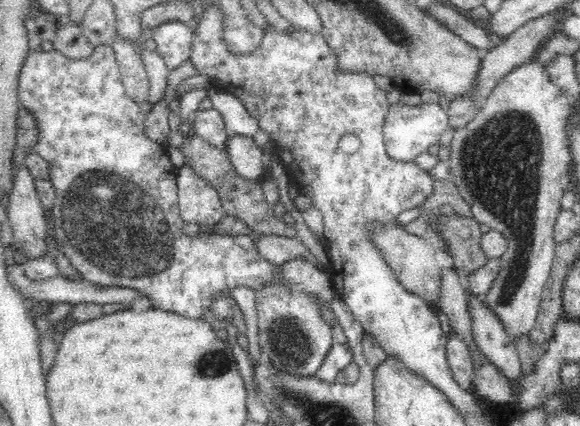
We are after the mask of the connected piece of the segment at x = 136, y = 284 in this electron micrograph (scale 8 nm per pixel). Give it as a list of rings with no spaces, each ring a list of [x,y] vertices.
[[[99,45],[99,47],[95,47],[95,53],[89,59],[79,60],[68,59],[65,55],[57,53],[56,50],[43,51],[37,46],[32,46],[24,59],[19,73],[18,101],[21,108],[33,113],[39,125],[39,137],[37,137],[37,143],[35,143],[33,151],[47,160],[48,174],[50,175],[53,188],[55,188],[56,198],[53,207],[50,209],[51,219],[53,219],[53,233],[55,233],[54,245],[66,258],[69,258],[71,266],[78,272],[81,272],[82,279],[105,287],[115,286],[137,289],[143,292],[143,297],[150,300],[151,307],[163,308],[163,311],[177,312],[177,314],[191,319],[205,320],[205,322],[210,323],[210,327],[214,331],[231,329],[232,321],[232,317],[216,319],[215,315],[212,315],[210,305],[215,296],[229,294],[230,289],[241,286],[259,290],[261,287],[274,283],[275,279],[280,279],[280,265],[269,263],[269,261],[261,257],[255,242],[249,236],[229,237],[215,233],[200,233],[197,236],[189,237],[183,233],[183,226],[186,222],[181,218],[178,206],[178,187],[176,174],[174,173],[176,168],[171,163],[166,148],[161,146],[159,142],[145,137],[142,130],[145,119],[152,111],[154,105],[149,100],[135,102],[135,100],[126,95],[112,45]]]

